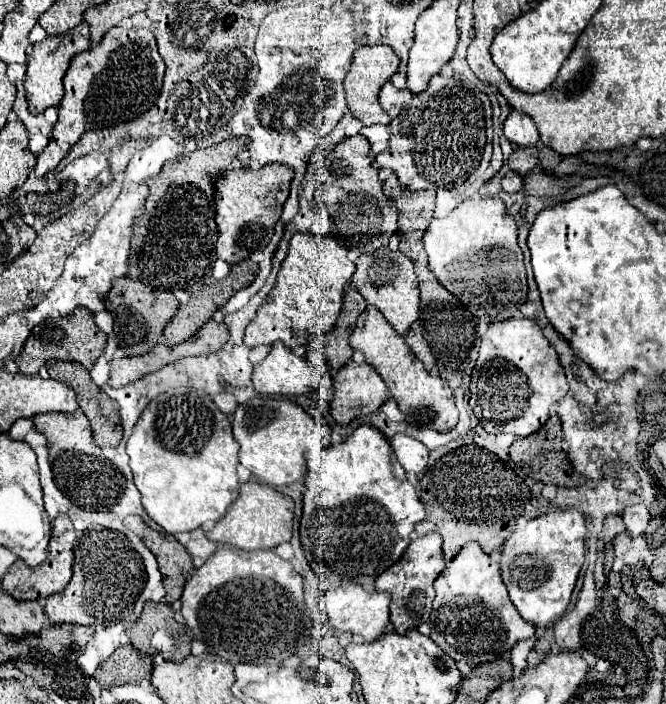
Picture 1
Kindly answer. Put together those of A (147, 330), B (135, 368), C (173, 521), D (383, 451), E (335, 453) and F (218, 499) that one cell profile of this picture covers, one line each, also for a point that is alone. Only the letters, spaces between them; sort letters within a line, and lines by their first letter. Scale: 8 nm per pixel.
A
B
C F
D E

